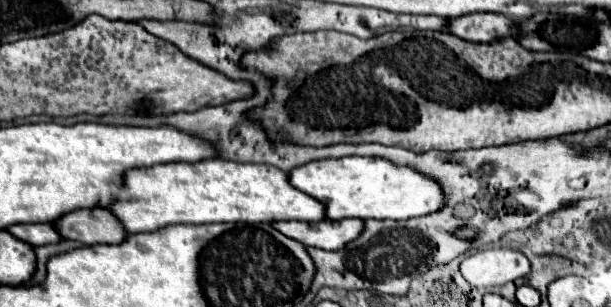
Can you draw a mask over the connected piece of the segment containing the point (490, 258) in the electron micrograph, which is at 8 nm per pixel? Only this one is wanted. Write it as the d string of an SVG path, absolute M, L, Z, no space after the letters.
M513 249L477 251L461 261L461 275L473 287L499 287L529 273L529 259Z

